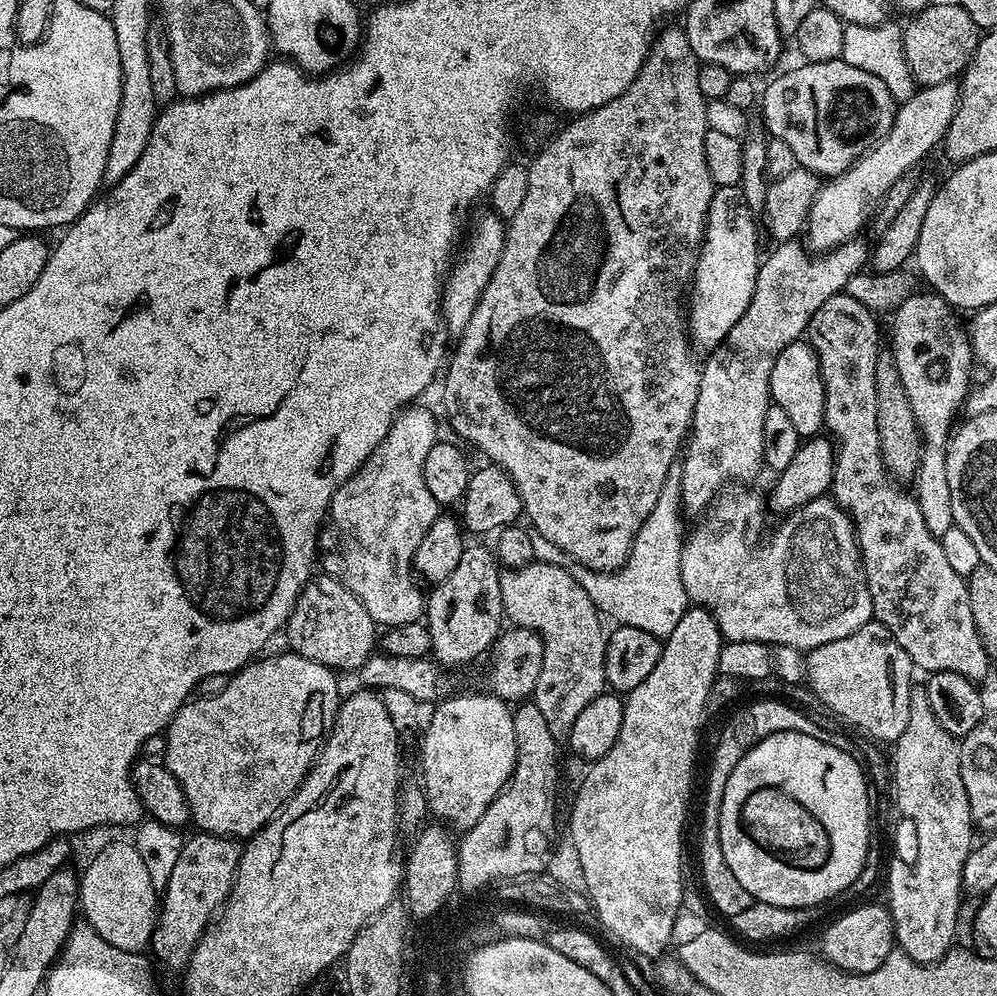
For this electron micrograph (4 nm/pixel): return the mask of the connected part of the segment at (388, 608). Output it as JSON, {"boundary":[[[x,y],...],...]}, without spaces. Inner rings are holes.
{"boundary":[[[409,406],[400,415],[392,421],[388,433],[385,438],[374,451],[368,455],[363,466],[355,472],[346,482],[342,482],[336,488],[336,493],[332,496],[332,501],[328,504],[326,513],[326,523],[322,528],[322,544],[328,547],[328,552],[321,551],[318,556],[318,564],[320,564],[327,575],[332,576],[339,583],[354,594],[354,598],[361,602],[362,606],[369,611],[370,618],[375,620],[377,625],[395,626],[398,624],[411,624],[419,621],[426,612],[426,596],[420,593],[421,585],[414,579],[414,569],[412,567],[412,559],[418,550],[418,542],[422,542],[422,538],[426,534],[426,530],[430,530],[432,523],[436,521],[438,515],[438,505],[434,498],[430,498],[430,490],[426,490],[426,482],[422,478],[422,466],[426,462],[426,454],[430,454],[430,446],[438,443],[436,436],[436,420],[424,408],[416,408],[420,406]]]}

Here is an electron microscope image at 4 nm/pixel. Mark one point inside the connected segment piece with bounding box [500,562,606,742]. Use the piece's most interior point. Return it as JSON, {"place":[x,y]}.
{"place":[546,599]}

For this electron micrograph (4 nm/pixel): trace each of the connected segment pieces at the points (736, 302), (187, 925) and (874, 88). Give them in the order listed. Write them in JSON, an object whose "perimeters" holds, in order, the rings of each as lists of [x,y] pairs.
{"perimeters":[[[[717,187],[713,191],[708,225],[704,228],[704,243],[700,246],[696,274],[690,285],[690,303],[686,308],[686,327],[691,343],[697,349],[717,348],[726,334],[730,334],[734,322],[738,322],[750,306],[762,263],[752,216],[753,209],[749,208],[739,187]]],[[[197,831],[195,835],[189,840],[187,837],[180,845],[178,862],[174,862],[170,882],[166,882],[162,890],[159,915],[150,943],[150,951],[152,950],[166,967],[177,970],[187,965],[210,921],[228,899],[242,851],[241,845],[235,839],[201,831]]],[[[842,58],[832,61],[818,61],[816,63],[801,63],[801,68],[792,68],[789,72],[784,72],[781,76],[776,76],[768,84],[768,89],[762,92],[762,108],[764,104],[764,124],[768,127],[767,135],[773,140],[784,140],[786,146],[790,146],[790,150],[794,150],[794,158],[797,165],[801,168],[809,168],[821,178],[831,178],[843,174],[851,164],[856,163],[864,153],[869,152],[878,141],[890,130],[890,126],[896,117],[896,109],[898,102],[890,94],[890,90],[886,90],[886,82],[882,82],[882,78],[874,78],[874,74],[870,74],[866,70],[858,70],[858,66],[850,66]]]]}

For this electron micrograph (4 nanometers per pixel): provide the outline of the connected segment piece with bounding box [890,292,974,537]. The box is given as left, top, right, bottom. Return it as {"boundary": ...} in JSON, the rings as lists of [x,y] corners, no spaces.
{"boundary":[[[911,293],[895,309],[890,351],[898,366],[922,441],[920,466],[914,477],[914,495],[927,529],[940,537],[955,523],[945,458],[954,428],[952,422],[956,414],[959,415],[970,391],[974,357],[967,329],[954,316],[952,306],[936,293],[925,293]]]}

